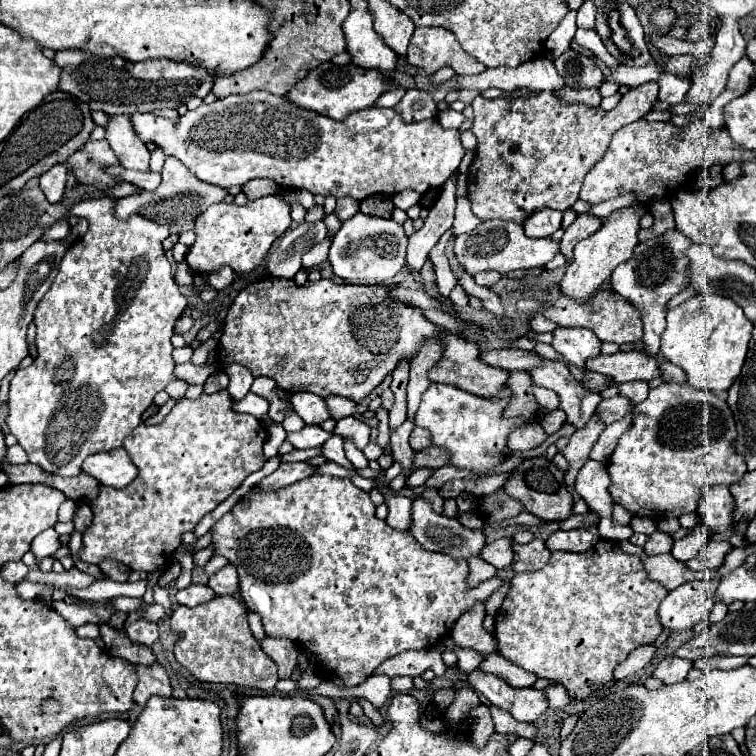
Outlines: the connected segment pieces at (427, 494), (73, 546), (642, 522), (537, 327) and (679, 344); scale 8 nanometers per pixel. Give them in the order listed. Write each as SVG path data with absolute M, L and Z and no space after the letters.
M436 488L426 489L422 493L422 496L431 502L432 509L441 514L443 511L444 499L440 496L439 490Z
M74 530L70 535L69 548L72 555L73 560L80 559L79 552L82 548L82 533Z
M634 516L632 518L630 526L633 528L634 532L647 534L648 536L658 529L650 518L639 516Z
M535 316L533 322L531 322L531 330L533 330L533 332L539 332L539 334L543 334L543 332L553 332L555 328L557 328L557 326L555 326L553 322L545 320L543 316Z
M695 294L667 312L667 328L661 334L661 354L687 372L691 386L711 392L729 390L743 368L751 332L753 324L731 298Z

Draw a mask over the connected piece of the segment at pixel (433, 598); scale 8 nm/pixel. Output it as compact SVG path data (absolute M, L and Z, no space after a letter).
M313 474L305 480L293 482L289 486L277 488L277 490L265 490L265 492L259 492L257 486L253 486L243 498L239 498L239 502L221 520L217 520L211 526L209 532L211 532L213 554L215 556L225 556L239 570L241 596L245 600L245 604L261 616L261 622L263 622L263 628L265 628L267 636L289 638L293 642L299 642L301 648L305 646L307 652L317 654L317 658L323 664L321 668L325 672L337 674L345 682L345 686L361 684L365 680L365 676L369 676L383 660L393 658L399 652L421 650L421 648L429 648L429 646L439 644L441 638L451 632L455 620L463 612L467 612L475 602L487 600L491 596L491 592L495 592L503 584L503 580L499 580L499 576L493 576L493 578L481 582L477 588L469 590L465 586L465 578L467 578L467 572L469 572L465 560L453 560L451 556L445 556L441 552L427 552L425 548L421 548L421 544L417 544L417 540L409 532L395 530L385 520L379 520L375 516L375 504L371 502L369 494L365 490L353 486L353 482L349 478Z

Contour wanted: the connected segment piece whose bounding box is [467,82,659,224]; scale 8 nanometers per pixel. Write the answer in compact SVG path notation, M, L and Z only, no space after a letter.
M647 82L637 88L631 88L611 112L605 112L603 108L589 108L583 104L561 104L553 96L553 92L537 92L529 98L519 98L519 100L507 100L507 98L489 100L477 96L471 102L475 114L471 130L477 136L479 146L467 176L473 214L481 220L499 218L523 224L533 212L541 208L555 208L555 210L571 208L579 198L585 174L601 160L601 156L605 156L611 136L623 126L641 120L657 100L657 92L659 92L657 82Z

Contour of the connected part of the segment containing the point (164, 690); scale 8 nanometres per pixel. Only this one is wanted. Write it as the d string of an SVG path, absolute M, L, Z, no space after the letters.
M153 662L149 666L145 664L133 664L135 672L137 672L137 686L135 686L135 694L133 700L139 706L145 706L145 702L149 700L149 696L159 694L159 696L171 696L171 684L169 684L169 676L165 672L165 668L159 662Z

